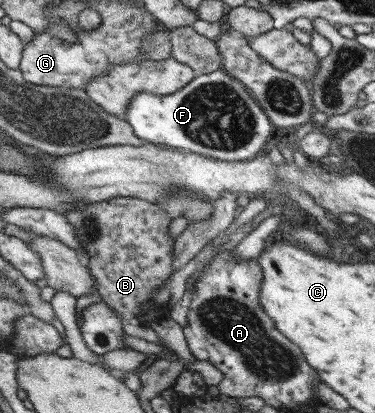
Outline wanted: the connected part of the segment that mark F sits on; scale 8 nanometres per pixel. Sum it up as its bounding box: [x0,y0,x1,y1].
[123,68,273,161]

